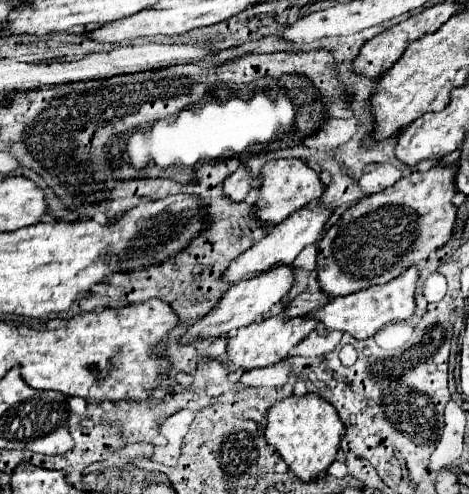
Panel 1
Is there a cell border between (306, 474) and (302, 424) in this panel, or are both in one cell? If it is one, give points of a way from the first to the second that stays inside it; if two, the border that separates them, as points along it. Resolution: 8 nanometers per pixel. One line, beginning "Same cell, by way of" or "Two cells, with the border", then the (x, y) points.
Same cell, by way of (305, 462)

